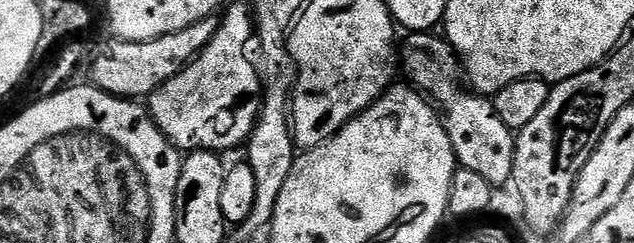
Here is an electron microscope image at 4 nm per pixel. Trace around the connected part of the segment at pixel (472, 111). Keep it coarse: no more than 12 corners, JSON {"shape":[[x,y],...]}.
{"shape":[[412,32],[400,68],[444,113],[455,161],[509,185],[515,133],[458,85],[449,39]]}

